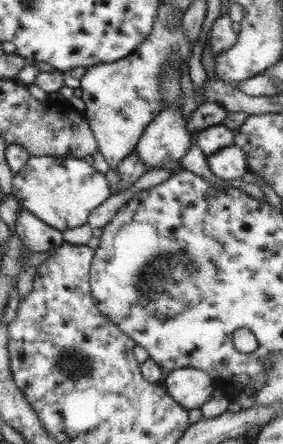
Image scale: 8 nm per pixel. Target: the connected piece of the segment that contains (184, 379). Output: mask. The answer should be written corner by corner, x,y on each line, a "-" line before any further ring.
178,368
164,376
163,392
176,404
188,410
200,408
211,398
214,388
212,381
201,370

